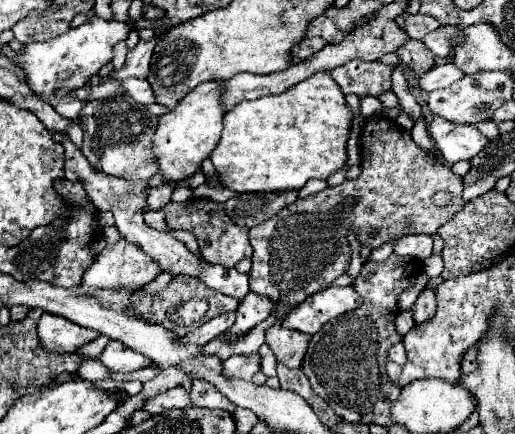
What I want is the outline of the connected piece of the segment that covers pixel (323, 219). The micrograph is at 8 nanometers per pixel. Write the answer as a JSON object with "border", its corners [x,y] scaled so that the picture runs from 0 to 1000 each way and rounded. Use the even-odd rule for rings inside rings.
{"border":[[[722,267],[707,281],[703,300],[703,401],[691,415],[672,415],[652,433],[633,433],[610,452],[598,452],[590,461],[575,461],[571,470],[544,484],[544,493],[528,498],[524,507],[485,525],[485,562],[493,571],[489,585],[489,622],[485,636],[485,668],[493,677],[505,677],[509,687],[528,691],[536,705],[551,696],[559,714],[548,714],[548,724],[536,724],[540,737],[551,737],[579,700],[586,700],[598,682],[637,664],[656,636],[672,631],[680,608],[680,567],[672,553],[676,530],[695,535],[695,553],[718,562],[722,571],[734,571],[750,562],[757,548],[788,544],[788,539],[847,539],[862,512],[874,512],[882,493],[889,493],[901,479],[897,456],[897,410],[889,410],[874,382],[847,369],[847,355],[827,350],[816,341],[796,304],[777,295],[765,276]],[[850,438],[874,438],[878,465],[866,479],[850,479],[839,470],[839,447]],[[722,530],[734,539],[722,544]]]}

